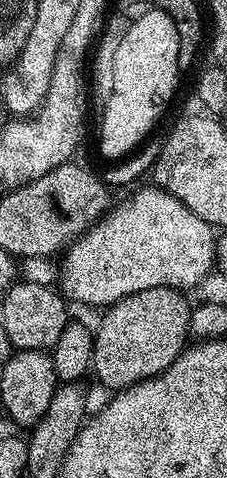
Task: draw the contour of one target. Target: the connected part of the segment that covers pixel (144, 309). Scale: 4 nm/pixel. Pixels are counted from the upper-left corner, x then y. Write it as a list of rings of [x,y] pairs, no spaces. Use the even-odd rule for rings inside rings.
[[[155,286],[130,294],[104,310],[94,332],[92,372],[112,392],[154,379],[182,355],[190,330],[191,303],[174,287]]]

